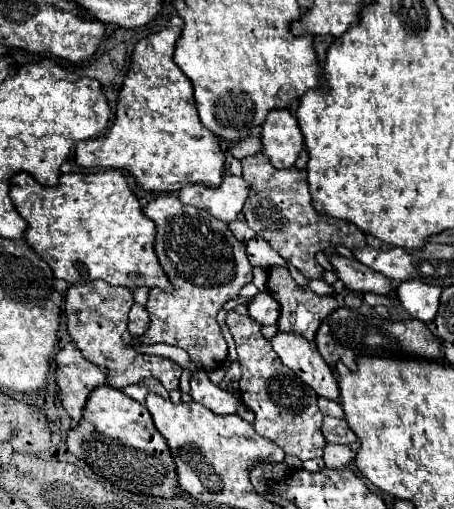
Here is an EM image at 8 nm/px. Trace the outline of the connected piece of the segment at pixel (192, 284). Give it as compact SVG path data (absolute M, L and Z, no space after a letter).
M158 195L148 201L142 213L156 223L154 251L174 289L172 299L164 299L164 305L156 305L152 293L148 295L146 311L150 313L150 329L138 339L142 345L168 343L182 347L198 369L214 371L228 357L228 345L216 323L216 313L252 281L246 245L234 237L228 223L214 219L204 209L180 203L178 197Z

